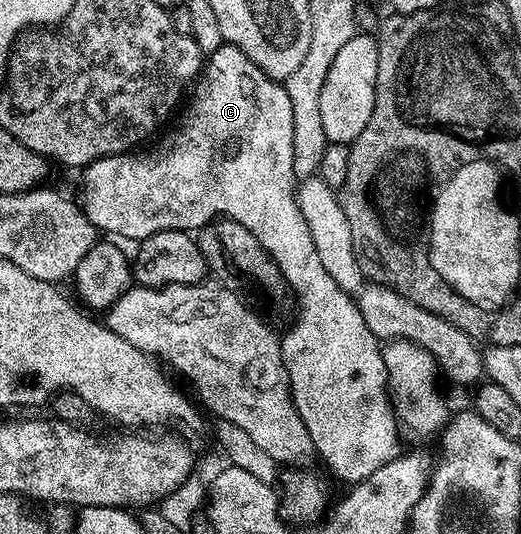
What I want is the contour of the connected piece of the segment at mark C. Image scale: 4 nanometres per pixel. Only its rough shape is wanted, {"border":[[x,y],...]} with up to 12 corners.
{"border":[[205,59],[171,134],[81,171],[99,232],[248,228],[315,455],[399,457],[380,340],[300,216],[283,83]]}

